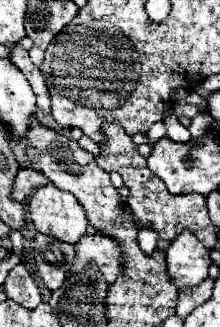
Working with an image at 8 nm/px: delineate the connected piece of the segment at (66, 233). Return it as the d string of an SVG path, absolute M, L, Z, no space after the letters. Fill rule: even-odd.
M53 184L39 188L29 200L29 218L37 232L75 244L87 234L87 218L77 198Z

